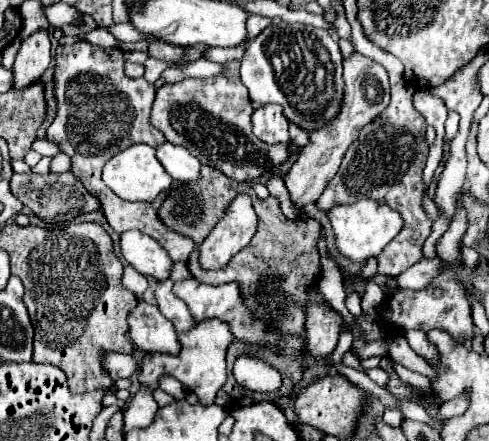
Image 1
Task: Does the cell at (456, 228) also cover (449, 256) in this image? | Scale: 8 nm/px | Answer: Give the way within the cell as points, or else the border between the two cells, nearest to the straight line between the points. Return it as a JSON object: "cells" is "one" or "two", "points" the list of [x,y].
{"cells":"one","points":[[449,242]]}

